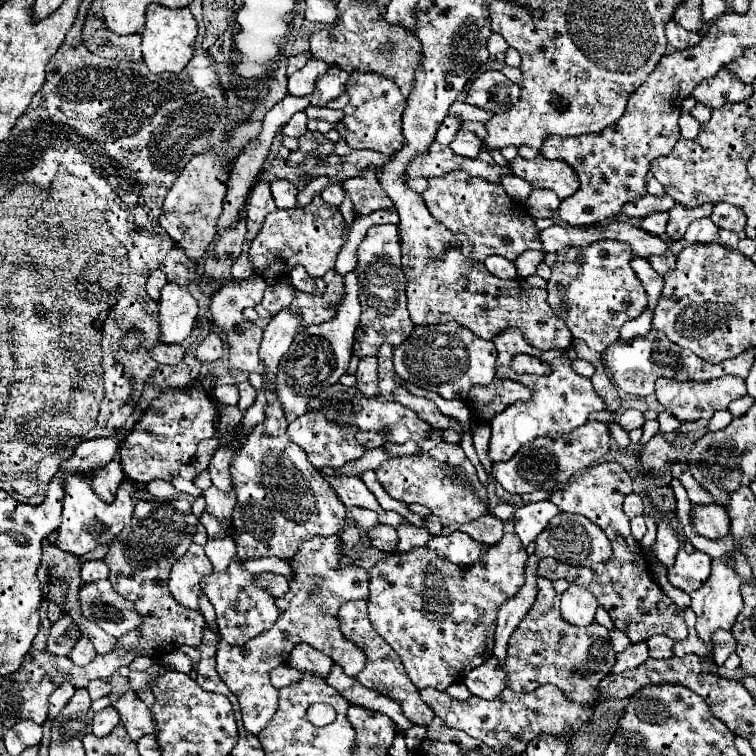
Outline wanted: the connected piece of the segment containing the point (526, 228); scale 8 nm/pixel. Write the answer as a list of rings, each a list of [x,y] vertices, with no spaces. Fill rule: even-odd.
[[[455,169],[441,177],[429,177],[423,201],[431,215],[445,225],[461,243],[461,253],[473,261],[485,261],[489,255],[501,255],[515,261],[523,251],[541,249],[537,227],[525,205],[511,201],[501,183],[489,183],[471,177],[463,169]]]

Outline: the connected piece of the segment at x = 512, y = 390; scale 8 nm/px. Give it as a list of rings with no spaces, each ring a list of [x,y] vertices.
[[[495,377],[491,385],[475,385],[467,395],[467,407],[473,423],[489,425],[491,419],[501,413],[507,405],[517,401],[529,401],[531,389],[511,379]]]

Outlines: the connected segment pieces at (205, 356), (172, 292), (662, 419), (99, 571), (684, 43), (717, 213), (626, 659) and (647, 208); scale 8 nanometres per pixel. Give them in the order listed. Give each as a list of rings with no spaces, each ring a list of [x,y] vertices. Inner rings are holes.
[[[209,333],[203,343],[197,347],[197,359],[199,361],[215,361],[223,353],[223,341],[217,333]]]
[[[167,283],[159,297],[159,339],[165,345],[185,341],[197,321],[197,301],[187,287]]]
[[[659,413],[659,431],[661,433],[669,433],[669,431],[677,431],[679,429],[679,425],[681,425],[681,421],[679,419],[675,419],[673,415],[667,415],[667,413]]]
[[[87,561],[81,567],[81,583],[93,583],[109,577],[109,567],[103,561]]]
[[[669,21],[667,23],[667,39],[669,39],[669,45],[677,51],[683,51],[683,49],[689,49],[693,45],[697,45],[701,41],[701,33],[697,31],[685,31],[681,25],[677,25],[675,21]]]
[[[717,203],[717,205],[713,207],[711,221],[713,221],[717,227],[729,229],[729,231],[735,231],[735,233],[741,233],[741,231],[743,231],[743,225],[745,225],[743,211],[741,211],[741,209],[735,209],[735,207],[729,205],[729,203]]]
[[[631,645],[627,651],[623,651],[619,657],[617,657],[617,663],[613,667],[611,673],[619,673],[621,669],[631,669],[635,665],[641,665],[645,659],[649,659],[649,653],[647,653],[647,645]]]
[[[645,195],[641,197],[639,201],[635,203],[627,203],[623,207],[623,213],[629,215],[629,217],[637,217],[637,219],[643,219],[651,213],[661,213],[661,211],[669,211],[671,207],[675,205],[675,199],[673,197],[655,197],[655,195]]]

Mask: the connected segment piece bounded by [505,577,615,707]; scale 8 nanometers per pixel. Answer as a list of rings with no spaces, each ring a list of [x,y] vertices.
[[[537,579],[539,585],[539,593],[537,599],[531,607],[531,611],[525,615],[525,619],[517,625],[517,629],[513,631],[509,645],[507,645],[507,673],[509,673],[509,689],[513,691],[535,691],[539,685],[545,683],[553,683],[557,685],[565,697],[571,697],[571,701],[583,701],[583,705],[595,705],[595,697],[599,695],[597,685],[599,681],[611,671],[613,663],[615,663],[615,651],[611,649],[611,643],[607,641],[607,629],[593,623],[587,629],[579,629],[575,625],[567,625],[567,621],[563,621],[559,617],[559,593],[555,593],[553,583],[547,579]]]

